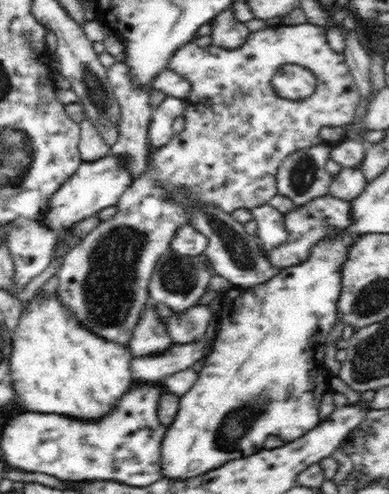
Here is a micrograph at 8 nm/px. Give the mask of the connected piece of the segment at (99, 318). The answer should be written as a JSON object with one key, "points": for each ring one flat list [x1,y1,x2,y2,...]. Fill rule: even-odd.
{"points":[[311,23,297,24,297,26,286,26,285,24,281,24,278,27,267,27,263,28,263,30,250,32,247,42,245,42,241,48,237,48,237,50,226,50,225,48,219,48,214,45,207,46,207,48,201,48,201,46,197,46,194,41,187,42,185,46,181,46,179,50,175,50,175,56,169,58,168,68,173,72,179,73,179,76,182,76,187,82,190,82,190,91,187,93,187,96,182,98,182,117,185,119,185,128,183,128,183,132,174,134,167,144,164,144,162,147,153,151,145,172,143,172,139,178,134,179,119,197,117,204,115,204,118,211,109,220,101,221,68,252,69,254,65,254,63,264,57,272,59,279,58,290,56,293,57,297,59,297,59,299,61,299,61,301,73,311,73,315,77,317,79,323,91,329,91,332,97,333,97,335,107,340,115,341,115,343,121,345,127,345,127,347,130,346,129,341,133,334,133,327,139,322,139,318,141,318,145,306,151,301,149,284,155,265,157,265,159,258,162,255,165,255,165,252,170,249,169,244,176,229,187,223,190,224,187,213,182,212,182,209,177,206,176,200,170,196,170,194,173,191,176,191,177,188,187,190,187,192,193,196,194,202,201,203,201,205,204,205,205,203,215,205,215,207,219,207,219,209,229,214,238,208,251,210,253,207,258,207,264,204,269,205,270,199,273,198,275,194,278,194,276,174,277,170,279,170,280,164,287,155,290,155,297,150,323,144,321,139,319,139,319,131,323,127,343,128,354,122,354,111,357,110,356,106,358,105,359,91,356,87,353,76,351,76,351,73,349,72,344,56,341,53,331,50,331,46,329,46,327,42,326,30,327,28,325,27],[285,64,297,64,311,70,316,79,316,87,311,96,298,101,293,101,277,95,277,91,275,91,273,85,271,85,271,80,273,74,277,72,277,68,281,68,281,66]]}

